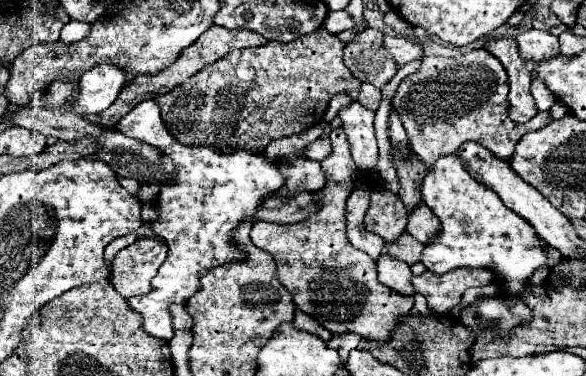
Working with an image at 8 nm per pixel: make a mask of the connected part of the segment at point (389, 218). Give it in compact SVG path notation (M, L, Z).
M387 188L371 190L371 206L365 214L365 228L381 236L387 244L395 242L407 224L407 210L397 194Z

